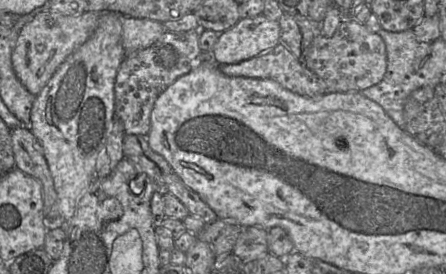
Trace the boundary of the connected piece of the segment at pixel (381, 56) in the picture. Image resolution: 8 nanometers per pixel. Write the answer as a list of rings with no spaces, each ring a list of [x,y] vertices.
[[[343,20],[333,36],[320,34],[313,39],[304,65],[324,82],[326,93],[360,92],[383,79],[387,68],[386,47],[381,36],[370,32],[365,23]]]

